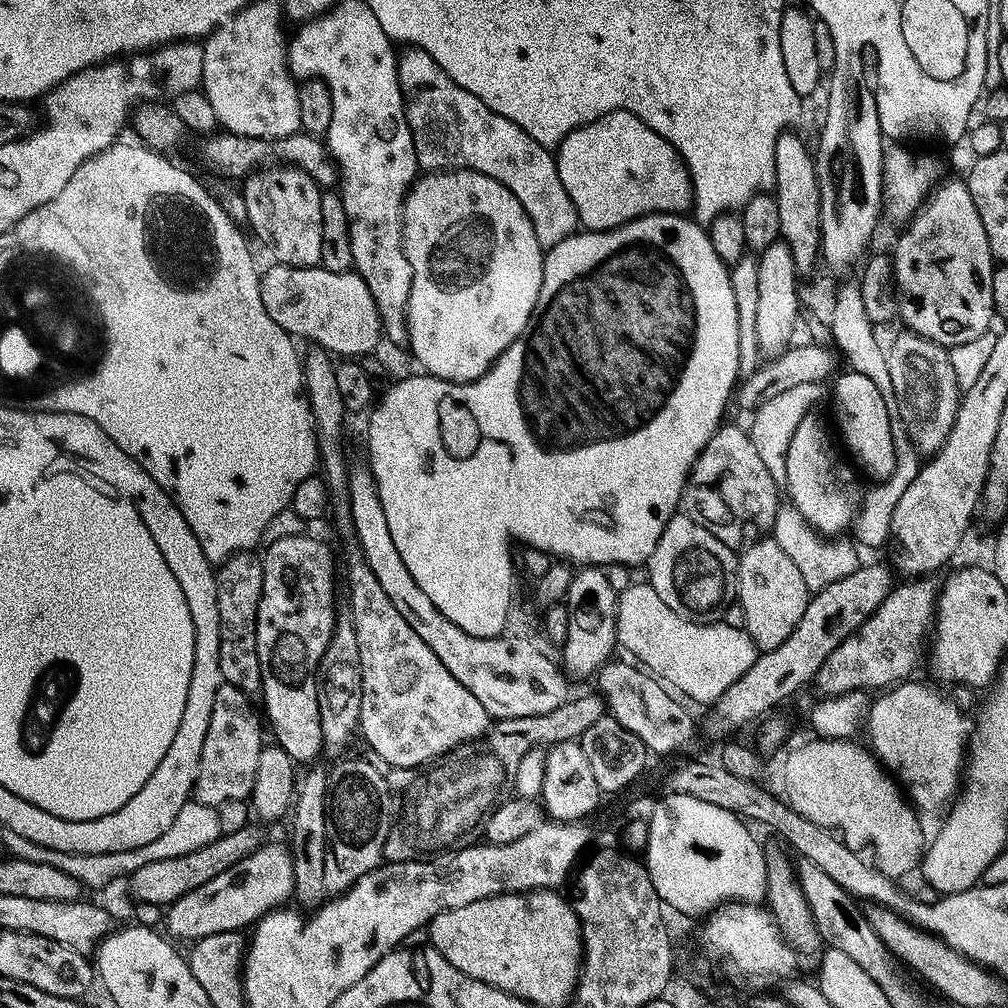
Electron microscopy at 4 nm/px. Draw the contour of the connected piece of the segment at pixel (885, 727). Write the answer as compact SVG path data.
M916 678L881 691L866 713L872 752L900 779L908 796L924 812L947 809L962 787L970 720L943 691L919 684Z

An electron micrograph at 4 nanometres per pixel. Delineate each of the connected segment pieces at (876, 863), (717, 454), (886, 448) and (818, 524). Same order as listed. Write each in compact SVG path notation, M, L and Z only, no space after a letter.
M814 738L812 742L792 751L784 762L782 780L785 801L804 818L829 832L836 833L847 848L869 861L880 873L898 880L914 872L923 857L926 836L922 834L919 820L906 805L895 782L883 774L877 760L852 740L827 740Z
M724 424L717 428L696 459L684 485L680 508L722 543L738 548L747 541L748 530L754 536L771 531L780 507L777 488L777 481L763 465L751 435L745 429Z
M844 370L837 378L836 385L830 388L830 400L831 396L832 404L836 407L836 424L840 427L840 436L844 439L849 452L847 455L854 464L856 459L855 467L865 468L876 482L890 478L896 465L896 442L894 433L890 430L893 417L886 410L884 392L878 390L878 386L874 386L874 382L866 378L866 374Z
M816 414L804 416L798 422L794 438L790 438L790 450L786 450L786 478L782 484L784 488L788 487L791 507L807 524L828 538L843 533L840 531L851 525L858 507L857 473L841 456L832 449L832 436Z

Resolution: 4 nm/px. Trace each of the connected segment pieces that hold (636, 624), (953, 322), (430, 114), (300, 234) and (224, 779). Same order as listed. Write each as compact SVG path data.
M633 582L628 589L619 593L616 601L617 645L621 649L625 648L629 652L627 655L633 661L639 662L651 675L659 678L665 685L671 686L677 693L685 692L690 699L708 706L716 701L727 687L734 685L734 682L746 674L757 658L758 649L744 629L735 629L734 626L723 622L704 623L708 622L674 614L674 610L670 610L670 606L666 606L666 602L662 602L662 598L658 598L652 585L647 582L641 582L641 584Z
M941 181L903 229L892 251L899 319L909 331L951 348L991 329L996 316L992 278L996 262L965 181Z
M405 47L399 53L398 67L400 89L404 95L404 113L412 131L416 162L425 173L470 168L473 172L481 172L502 182L502 186L506 186L506 190L510 190L510 194L518 198L522 210L526 210L540 247L545 250L553 248L577 231L580 219L574 210L574 202L570 202L570 194L566 194L566 186L562 186L562 178L558 178L556 157L549 149L534 142L534 138L530 138L526 130L510 122L510 118L494 114L490 106L482 102L482 98L470 94L470 90L462 90L462 86L458 86L458 82L454 82L454 78L450 78L426 50Z
M292 164L261 166L244 177L242 195L246 224L272 251L271 259L295 268L315 268L322 258L322 189L310 174Z
M221 683L214 706L210 710L210 726L202 742L200 765L196 767L194 800L198 804L218 806L231 800L248 800L252 795L254 774L258 774L258 754L262 747L262 720L252 709L249 693L239 692L234 686Z

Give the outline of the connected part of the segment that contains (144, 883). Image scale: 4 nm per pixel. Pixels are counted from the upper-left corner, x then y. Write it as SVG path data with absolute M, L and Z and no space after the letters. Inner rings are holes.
M256 822L242 826L242 830L234 830L234 834L222 834L214 842L202 846L196 852L174 858L162 858L158 862L150 862L141 868L132 869L127 877L128 888L132 891L133 901L167 906L182 898L190 890L198 890L198 886L206 886L210 878L218 878L222 870L230 870L234 862L242 862L250 854L254 854L265 843L266 837Z

